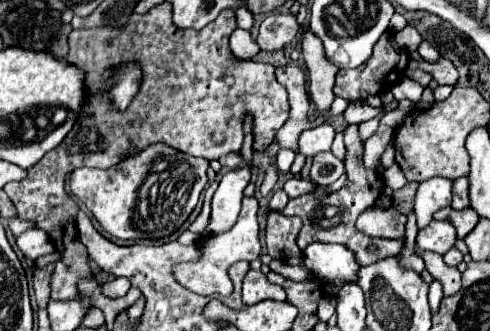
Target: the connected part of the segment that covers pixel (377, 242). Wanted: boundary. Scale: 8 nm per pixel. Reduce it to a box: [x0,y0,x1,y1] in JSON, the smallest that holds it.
[282,125,402,265]

